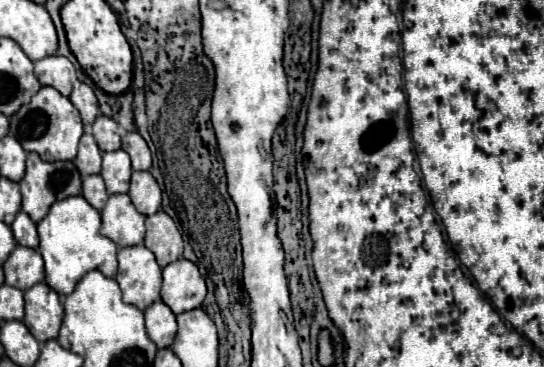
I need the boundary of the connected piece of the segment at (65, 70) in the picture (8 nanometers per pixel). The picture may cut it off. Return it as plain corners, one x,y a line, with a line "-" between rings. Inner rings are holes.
48,56
34,62
34,74
38,76
40,84
56,88
62,96
70,96
72,92
72,74
74,66
64,56

